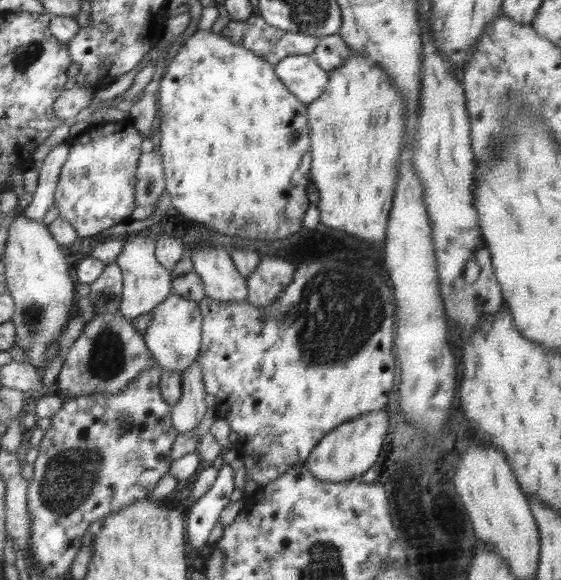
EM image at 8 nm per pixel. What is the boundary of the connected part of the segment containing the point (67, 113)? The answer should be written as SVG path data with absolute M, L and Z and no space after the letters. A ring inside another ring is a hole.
M74 86L64 89L54 101L54 116L65 122L75 120L80 110L84 110L92 103L96 91L97 88L92 86Z

